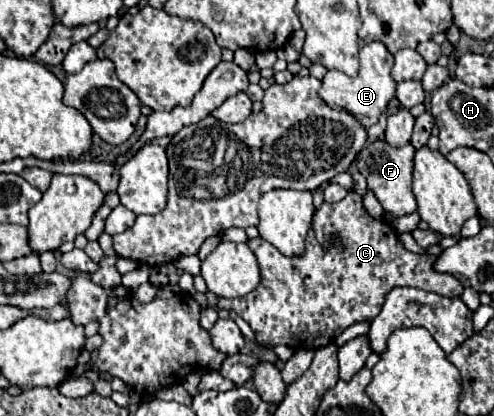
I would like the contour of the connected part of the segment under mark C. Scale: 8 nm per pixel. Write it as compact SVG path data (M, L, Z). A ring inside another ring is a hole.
M349 192L341 202L327 204L319 210L315 210L311 230L305 236L305 254L303 256L283 256L273 244L265 242L261 236L247 240L247 246L257 256L257 264L261 270L261 282L259 286L241 296L241 298L218 298L217 307L227 311L233 311L239 318L243 318L253 334L255 344L263 348L275 348L279 344L285 344L293 350L317 350L327 344L331 344L345 328L349 328L355 322L373 320L385 302L385 296L395 286L415 286L421 290L429 290L441 296L461 296L463 286L455 276L445 272L435 272L435 256L431 254L413 254L409 252L395 232L393 226L389 226L383 220L375 220L367 214L363 208L363 198L357 192Z

